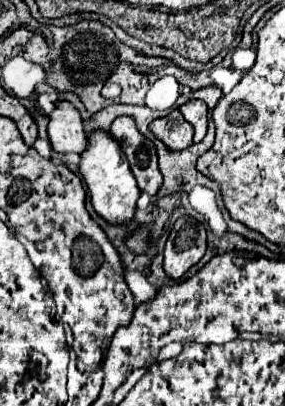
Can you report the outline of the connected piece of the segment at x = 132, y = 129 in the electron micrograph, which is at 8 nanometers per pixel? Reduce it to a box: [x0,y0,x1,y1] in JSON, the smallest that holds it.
[111,116,163,196]

